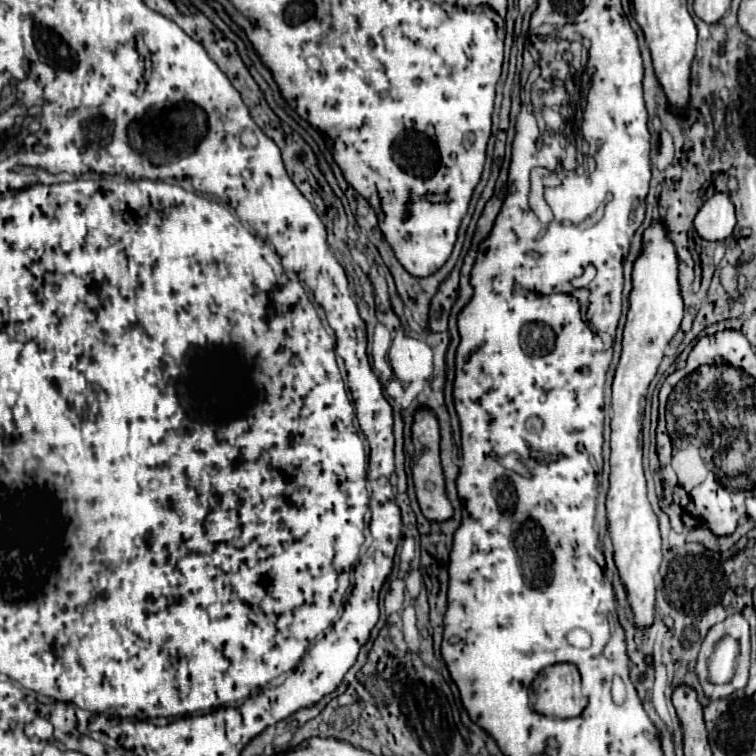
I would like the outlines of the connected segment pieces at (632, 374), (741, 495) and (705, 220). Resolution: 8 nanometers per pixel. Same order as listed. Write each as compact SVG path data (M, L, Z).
M654 222L644 232L644 252L634 264L632 282L634 290L630 294L630 310L628 320L624 326L624 340L622 340L622 356L616 368L614 384L612 384L612 410L614 418L610 422L612 434L610 434L610 490L606 496L606 516L608 516L608 536L614 542L614 562L620 574L620 580L628 594L628 604L632 608L632 620L634 626L640 630L646 630L654 624L654 602L656 602L656 582L654 576L658 574L662 552L660 552L660 530L658 530L658 518L652 512L652 506L646 496L646 478L642 470L642 414L646 406L646 390L656 376L658 364L664 356L664 350L672 336L678 332L682 322L682 296L678 296L678 256L674 252L674 244L666 240L666 228L662 228L662 222Z
M720 486L720 494L692 494L692 500L682 502L682 508L690 516L698 518L704 526L708 526L712 530L712 534L728 536L736 530L740 516L744 516L744 498L746 498L746 492L732 492L732 490L726 490L724 486Z
M716 192L712 198L704 202L694 218L694 228L700 238L710 242L726 240L736 226L734 204L726 194Z

